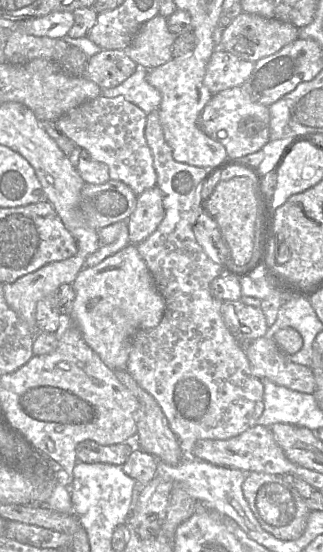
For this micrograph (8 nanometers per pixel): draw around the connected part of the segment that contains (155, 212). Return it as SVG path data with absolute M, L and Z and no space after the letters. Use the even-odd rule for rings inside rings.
M154 186L137 196L136 206L127 220L129 244L137 245L150 236L164 218L161 190Z

